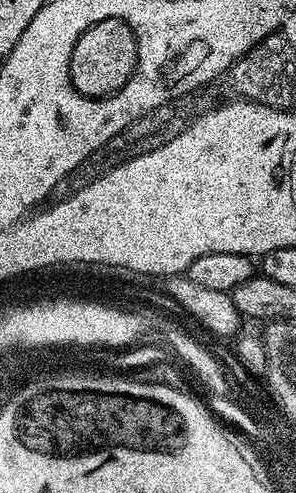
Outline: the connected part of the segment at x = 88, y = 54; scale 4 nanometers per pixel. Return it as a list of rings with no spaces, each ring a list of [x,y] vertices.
[[[119,18],[101,20],[77,40],[70,56],[70,81],[86,97],[110,96],[122,89],[137,63],[138,44],[132,29]]]

